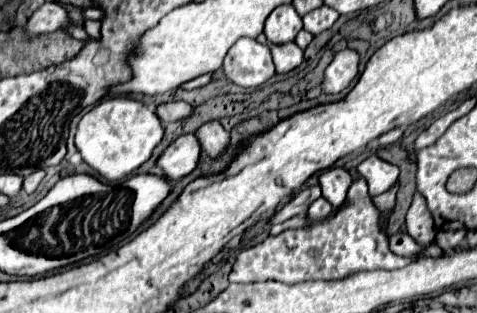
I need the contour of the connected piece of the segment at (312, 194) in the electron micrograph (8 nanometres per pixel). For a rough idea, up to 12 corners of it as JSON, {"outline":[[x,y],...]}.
{"outline":[[319,186],[303,188],[273,218],[281,224],[307,212],[309,204],[321,196]]}

